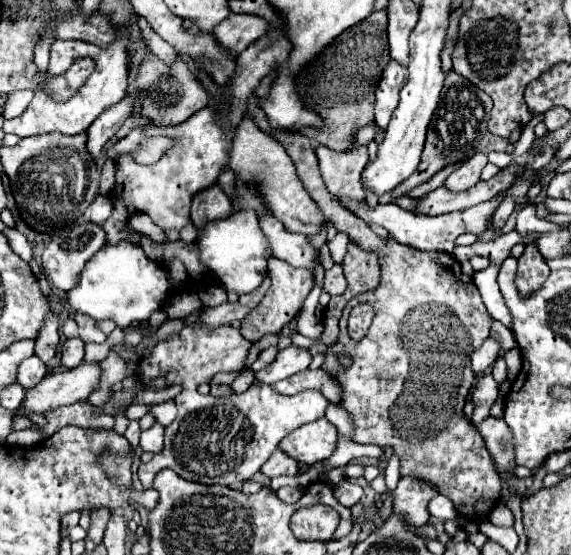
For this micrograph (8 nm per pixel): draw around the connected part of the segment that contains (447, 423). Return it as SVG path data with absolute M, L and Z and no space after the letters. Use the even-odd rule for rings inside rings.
M255 94L247 102L247 112L263 132L283 144L297 168L297 176L323 210L325 220L333 222L337 230L347 232L351 242L379 254L379 286L355 296L345 306L339 320L339 340L327 348L327 360L323 364L343 384L341 404L353 414L357 426L353 440L381 448L391 446L401 458L401 476L417 476L433 482L455 504L457 512L471 522L487 518L501 494L501 480L485 440L463 414L467 394L475 386L469 356L487 340L493 320L473 278L463 274L461 264L451 254L417 250L395 240L385 242L379 238L361 218L345 210L327 192L311 138L291 130L271 128ZM453 264L457 264L457 274L451 268ZM359 302L371 304L375 318L367 336L353 340L347 334L347 318ZM341 356L349 356L351 366L343 368L339 364Z

